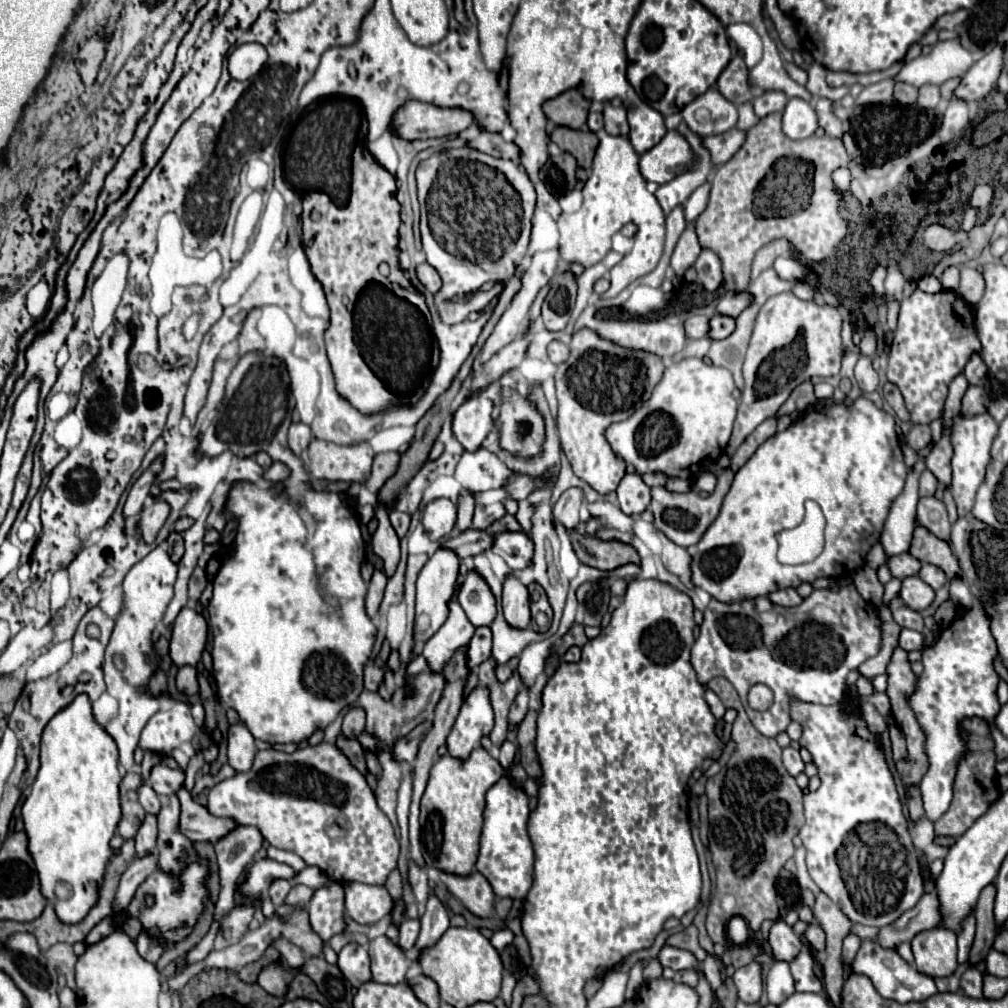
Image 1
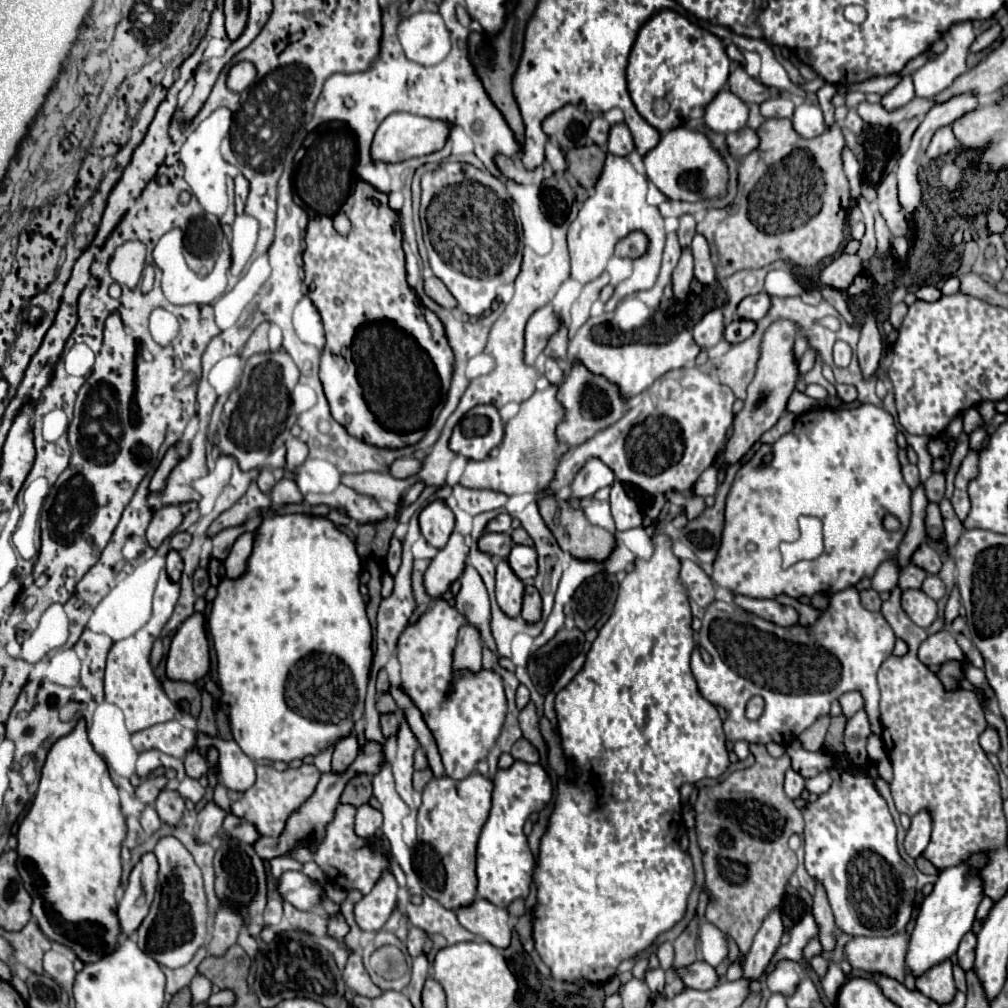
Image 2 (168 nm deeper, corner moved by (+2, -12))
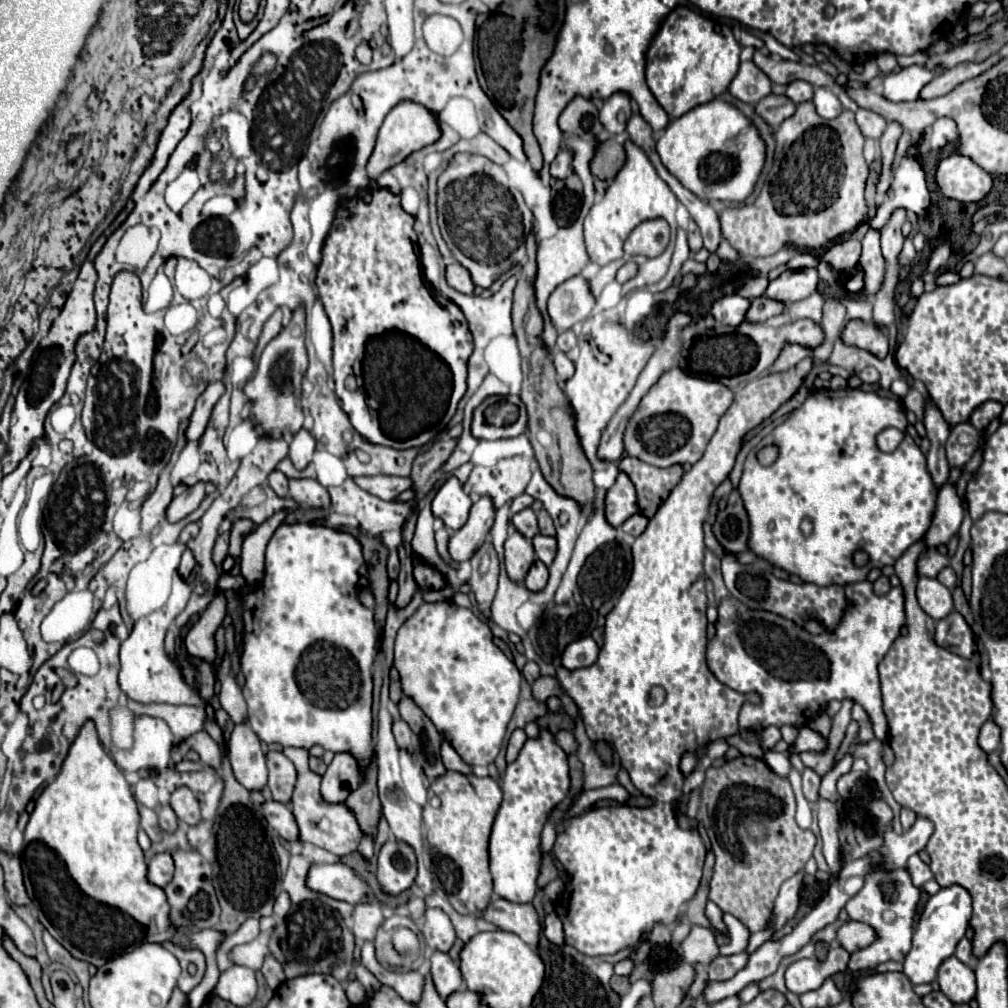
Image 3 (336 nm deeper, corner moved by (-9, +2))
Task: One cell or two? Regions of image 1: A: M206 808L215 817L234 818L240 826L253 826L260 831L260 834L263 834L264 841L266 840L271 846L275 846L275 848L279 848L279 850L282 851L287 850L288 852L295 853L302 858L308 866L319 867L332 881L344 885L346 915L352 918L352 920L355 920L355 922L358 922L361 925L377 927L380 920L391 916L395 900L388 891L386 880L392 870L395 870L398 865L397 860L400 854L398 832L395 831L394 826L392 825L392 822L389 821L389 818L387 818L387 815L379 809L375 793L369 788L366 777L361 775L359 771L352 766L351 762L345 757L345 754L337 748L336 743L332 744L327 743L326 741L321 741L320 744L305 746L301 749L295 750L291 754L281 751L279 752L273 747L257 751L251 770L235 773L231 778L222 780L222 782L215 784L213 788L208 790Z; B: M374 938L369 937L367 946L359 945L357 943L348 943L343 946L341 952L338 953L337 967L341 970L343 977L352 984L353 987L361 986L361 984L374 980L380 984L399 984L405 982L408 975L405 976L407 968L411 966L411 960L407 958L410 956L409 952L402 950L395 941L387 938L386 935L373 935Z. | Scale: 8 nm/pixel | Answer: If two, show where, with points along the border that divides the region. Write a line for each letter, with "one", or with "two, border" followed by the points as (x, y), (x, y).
A: two, border (343, 884), (349, 881), (360, 881), (363, 883), (386, 885)
B: two, border (367, 946), (369, 963), (372, 979)

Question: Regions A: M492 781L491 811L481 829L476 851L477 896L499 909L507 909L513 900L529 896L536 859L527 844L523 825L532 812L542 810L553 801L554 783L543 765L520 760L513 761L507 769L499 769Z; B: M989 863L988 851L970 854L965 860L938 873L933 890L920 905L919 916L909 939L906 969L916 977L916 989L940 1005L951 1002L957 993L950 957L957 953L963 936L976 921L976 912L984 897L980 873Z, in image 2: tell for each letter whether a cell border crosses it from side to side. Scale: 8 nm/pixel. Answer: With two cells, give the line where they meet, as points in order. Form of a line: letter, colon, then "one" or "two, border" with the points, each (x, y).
A: one
B: two, border (949, 959), (946, 958), (935, 963), (916, 977)

